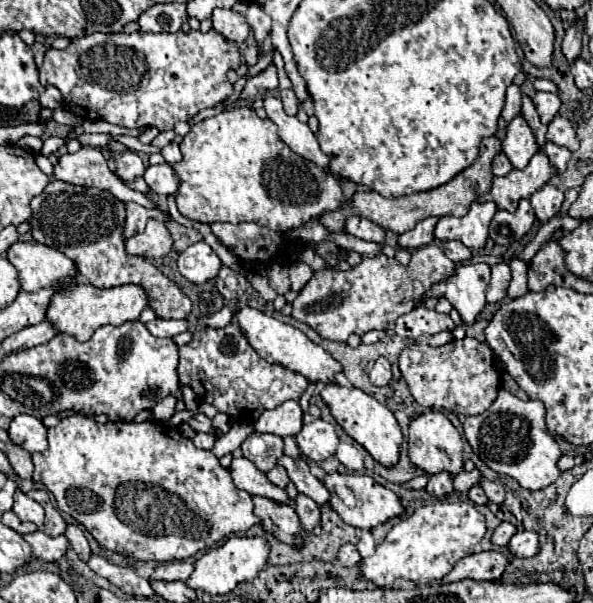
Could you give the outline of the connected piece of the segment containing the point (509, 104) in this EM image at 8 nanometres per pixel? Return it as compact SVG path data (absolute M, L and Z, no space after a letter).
M509 85L507 89L507 97L505 97L505 107L503 107L503 113L501 117L509 123L513 117L517 117L521 113L521 89L519 85Z

